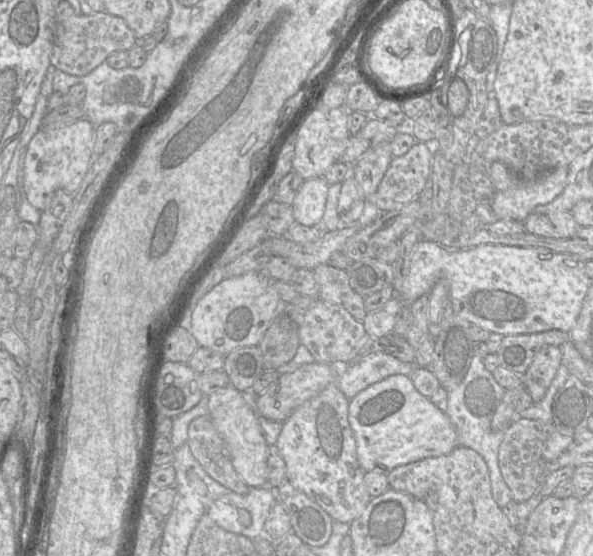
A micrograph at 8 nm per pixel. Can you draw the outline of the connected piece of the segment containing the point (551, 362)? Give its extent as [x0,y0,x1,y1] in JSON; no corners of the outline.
[522,345,562,403]

